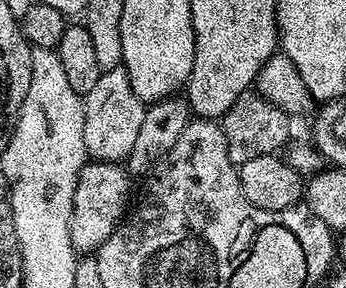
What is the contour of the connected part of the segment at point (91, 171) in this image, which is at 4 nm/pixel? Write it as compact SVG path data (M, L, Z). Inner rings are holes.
M92 159L83 165L77 178L77 190L73 190L73 214L69 222L69 238L76 253L98 253L99 247L106 242L109 234L113 234L115 227L129 211L131 183L132 177L122 163Z

